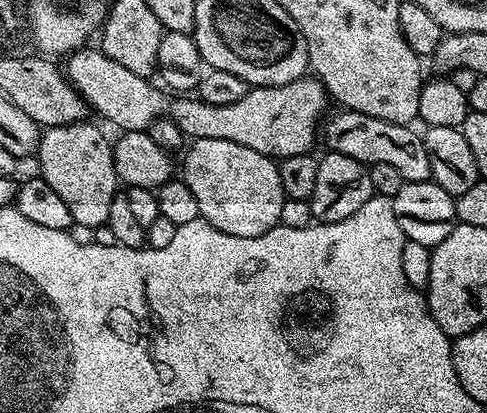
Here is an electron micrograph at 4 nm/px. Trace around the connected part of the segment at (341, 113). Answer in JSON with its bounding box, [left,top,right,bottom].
[323,110,431,182]

